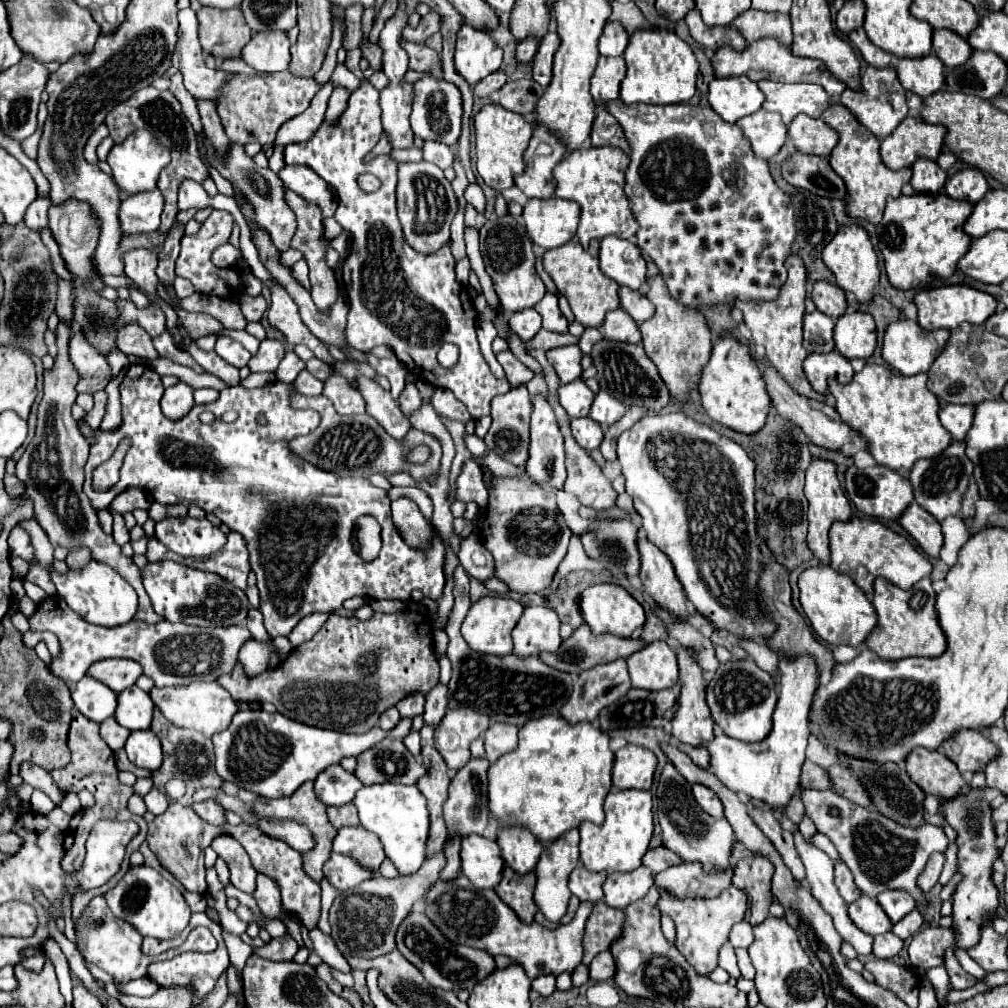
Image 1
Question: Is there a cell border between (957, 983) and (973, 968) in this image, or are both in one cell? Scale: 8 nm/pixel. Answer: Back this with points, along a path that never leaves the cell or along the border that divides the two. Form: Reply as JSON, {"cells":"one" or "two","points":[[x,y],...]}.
{"cells":"two","points":[[955,949],[954,955],[962,968],[970,976],[976,978],[978,982]]}

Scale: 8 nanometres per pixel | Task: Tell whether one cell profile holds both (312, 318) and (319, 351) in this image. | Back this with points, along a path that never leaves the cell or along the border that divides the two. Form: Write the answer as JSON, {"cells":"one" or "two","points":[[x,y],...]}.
{"cells":"two","points":[[279,283],[293,299],[293,302],[297,304],[303,324],[324,343]]}

